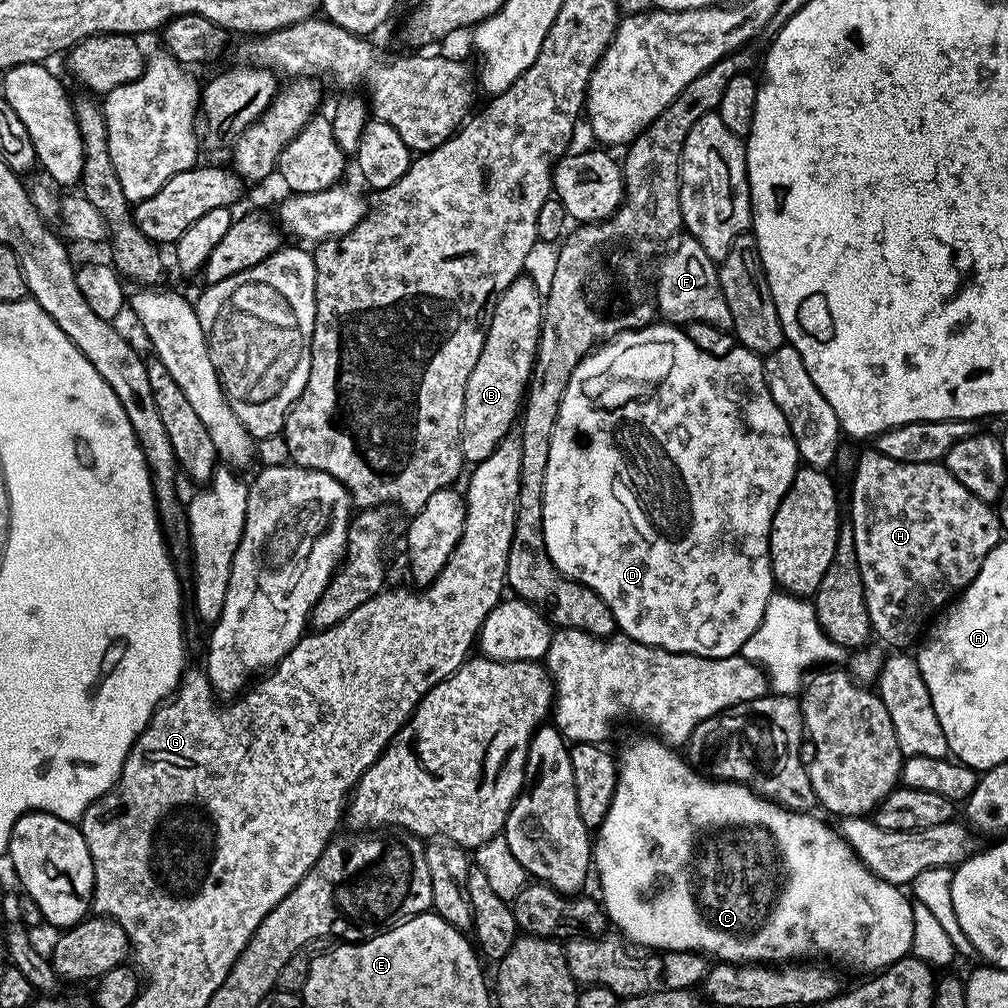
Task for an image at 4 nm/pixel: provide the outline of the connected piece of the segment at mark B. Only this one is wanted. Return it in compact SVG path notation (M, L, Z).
M522 274L498 298L488 323L488 333L482 346L482 354L478 354L478 362L474 362L474 370L470 370L470 378L466 382L466 398L462 406L462 426L460 427L460 449L465 461L475 466L490 458L502 442L502 438L513 431L524 403L524 393L528 380L532 376L532 367L536 361L536 349L540 346L540 321L544 319L542 292L536 289L534 281L528 274Z

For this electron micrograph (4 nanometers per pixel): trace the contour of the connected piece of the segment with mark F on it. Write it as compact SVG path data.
M677 239L671 245L672 252L663 253L664 261L656 272L654 299L657 313L667 323L677 326L687 326L701 320L719 328L731 329L730 306L726 306L726 298L722 294L717 261L711 260L696 240L683 239Z

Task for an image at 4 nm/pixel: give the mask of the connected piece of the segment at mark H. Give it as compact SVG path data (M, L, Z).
M875 450L859 453L850 485L854 550L872 631L881 645L907 649L907 644L917 643L925 625L968 587L986 554L1000 543L997 509L970 494L943 463L894 462Z

